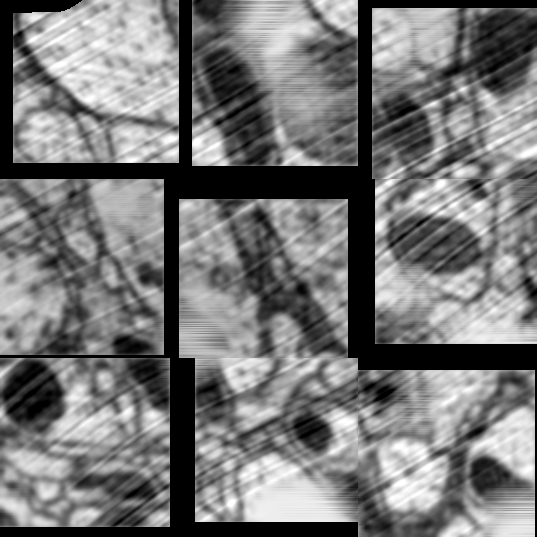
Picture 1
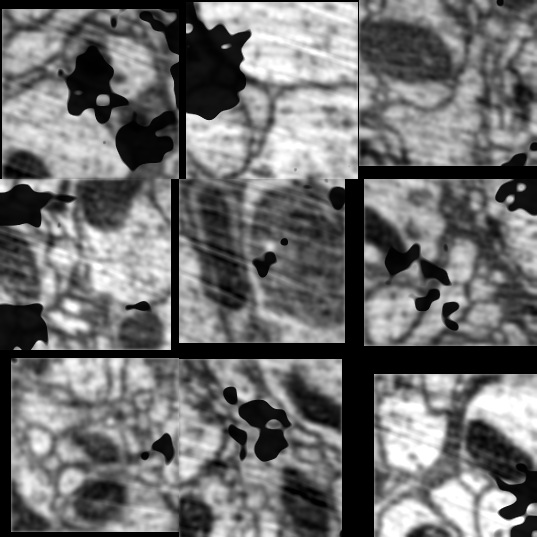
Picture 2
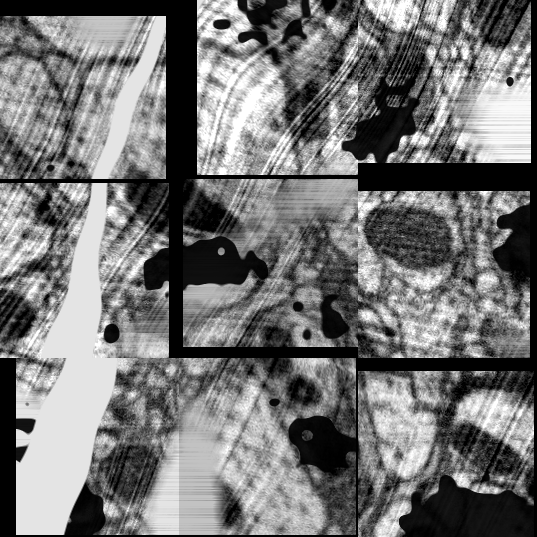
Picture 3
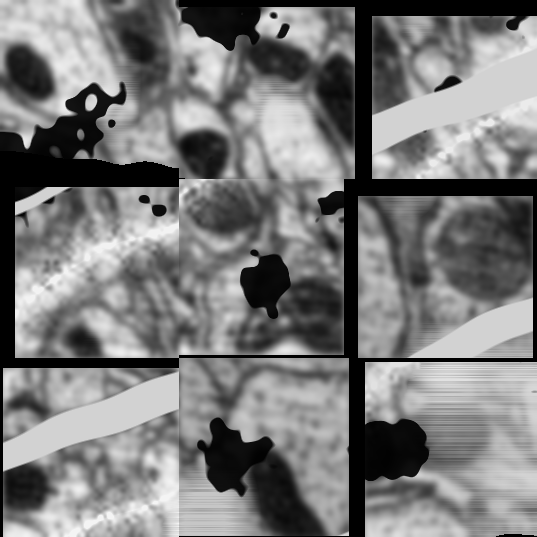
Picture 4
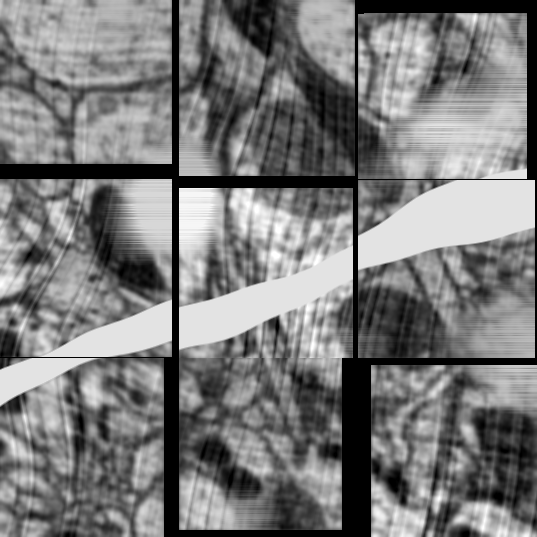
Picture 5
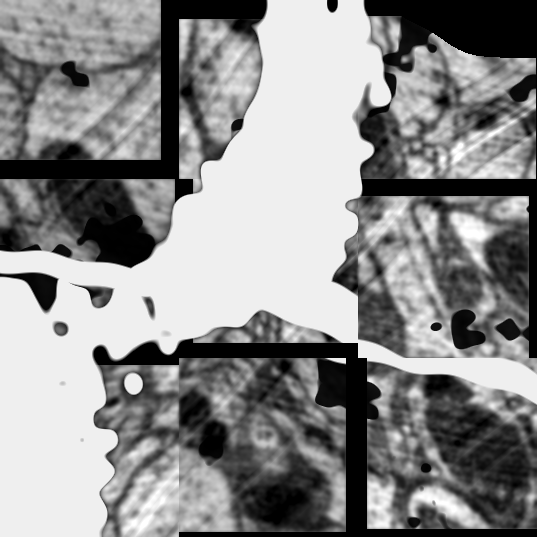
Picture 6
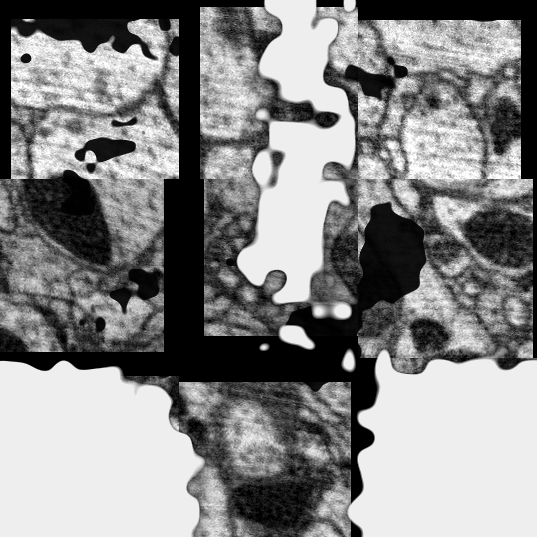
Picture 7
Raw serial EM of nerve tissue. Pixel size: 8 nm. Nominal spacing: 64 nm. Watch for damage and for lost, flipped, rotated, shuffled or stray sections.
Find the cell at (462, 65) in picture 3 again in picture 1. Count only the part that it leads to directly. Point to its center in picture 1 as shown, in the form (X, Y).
(460, 121)

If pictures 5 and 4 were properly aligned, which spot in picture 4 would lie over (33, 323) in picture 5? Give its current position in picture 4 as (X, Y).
(62, 456)

